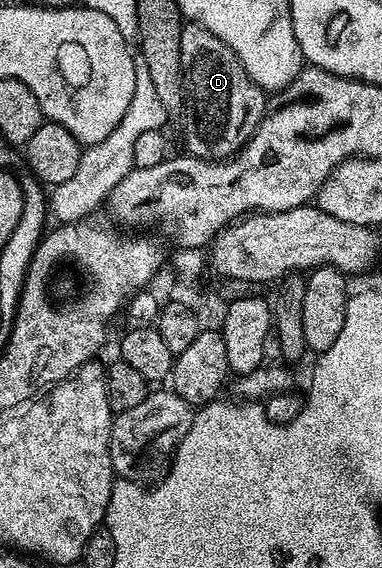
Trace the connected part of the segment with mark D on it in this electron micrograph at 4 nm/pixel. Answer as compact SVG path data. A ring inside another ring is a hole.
M189 24L181 31L179 40L179 60L181 61L181 91L185 93L185 146L190 155L206 160L224 160L232 158L237 151L249 143L250 136L257 131L257 125L267 113L265 106L266 91L254 84L251 76L243 68L241 61L207 28Z

